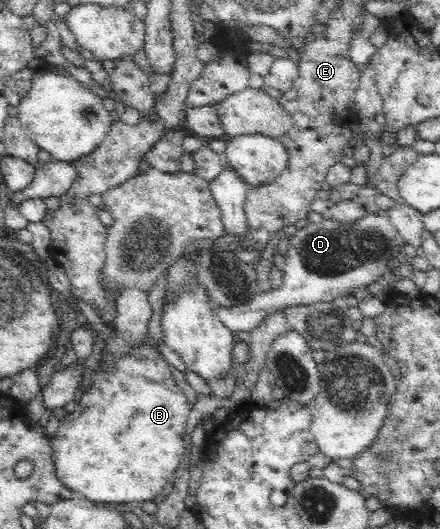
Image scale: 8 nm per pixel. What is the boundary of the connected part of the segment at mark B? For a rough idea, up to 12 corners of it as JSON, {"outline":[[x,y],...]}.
{"outline":[[146,344],[82,393],[50,439],[92,502],[152,500],[189,411]]}

